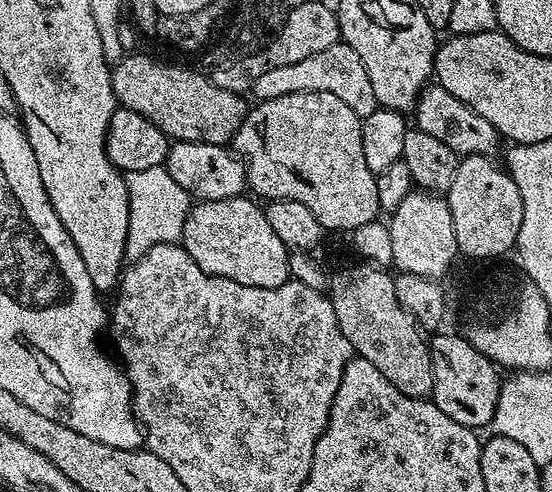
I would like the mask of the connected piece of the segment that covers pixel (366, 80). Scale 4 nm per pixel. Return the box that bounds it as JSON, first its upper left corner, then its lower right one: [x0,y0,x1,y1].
[251,43,379,118]

